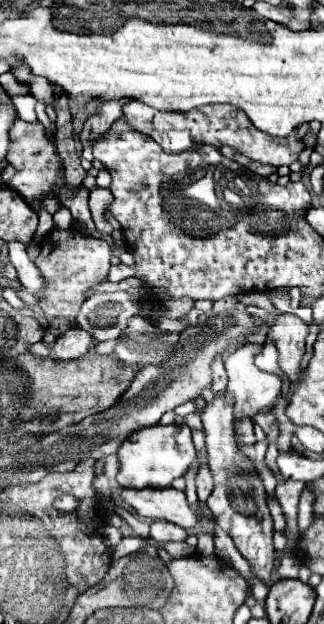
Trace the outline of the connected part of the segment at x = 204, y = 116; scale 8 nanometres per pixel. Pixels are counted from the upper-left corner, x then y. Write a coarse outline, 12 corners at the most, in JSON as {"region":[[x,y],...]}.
{"region":[[123,104],[133,130],[167,154],[231,146],[251,160],[289,166],[305,150],[229,104],[189,112]]}

